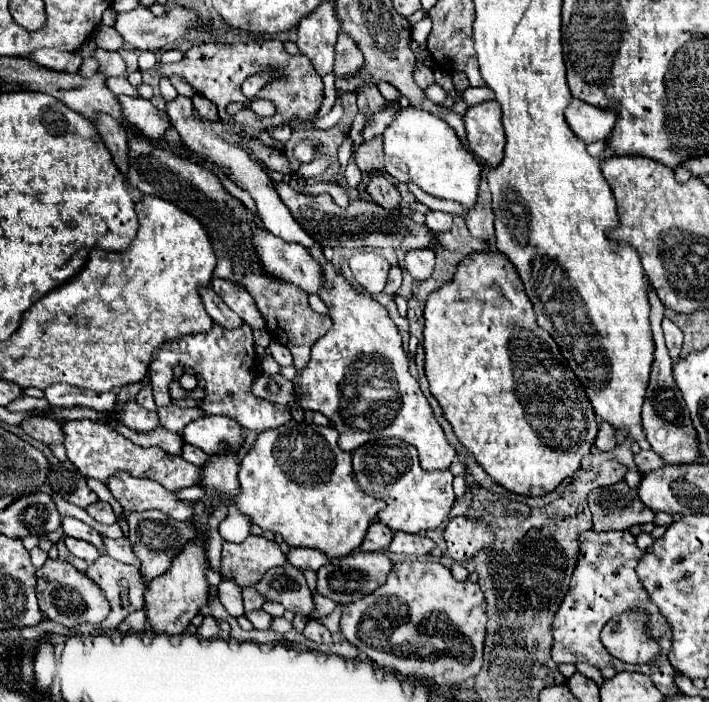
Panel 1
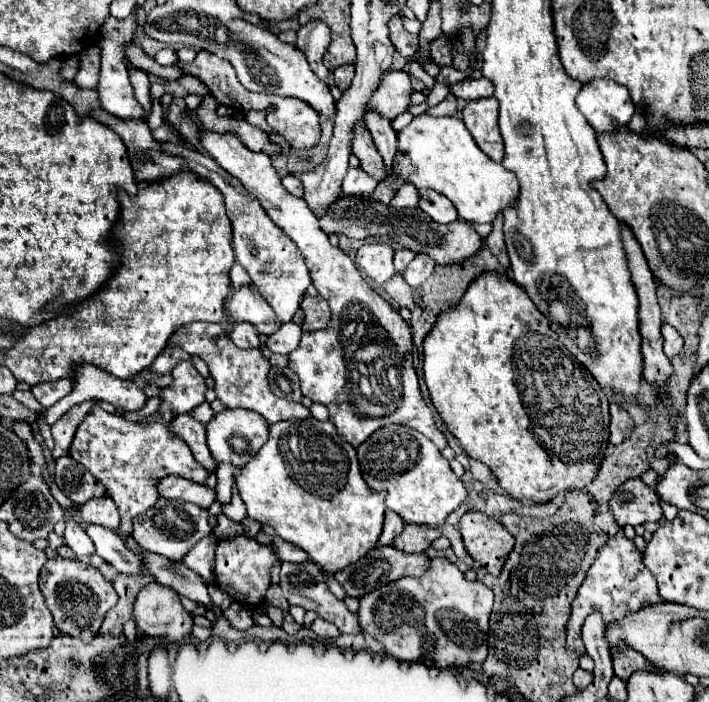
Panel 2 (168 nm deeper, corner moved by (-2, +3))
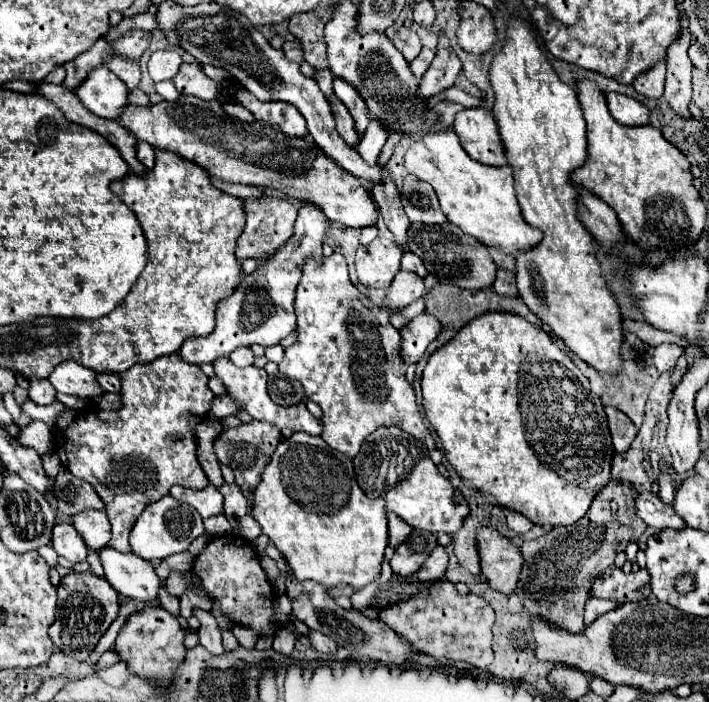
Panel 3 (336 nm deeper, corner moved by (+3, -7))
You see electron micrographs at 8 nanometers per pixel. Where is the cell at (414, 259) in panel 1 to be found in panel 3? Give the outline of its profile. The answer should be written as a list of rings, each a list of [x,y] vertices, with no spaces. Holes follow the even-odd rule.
[[[399,271],[395,275],[391,287],[387,289],[383,309],[387,309],[387,311],[403,309],[403,307],[411,305],[413,301],[417,301],[423,295],[423,291],[425,291],[425,285],[419,275],[413,275],[409,271]]]

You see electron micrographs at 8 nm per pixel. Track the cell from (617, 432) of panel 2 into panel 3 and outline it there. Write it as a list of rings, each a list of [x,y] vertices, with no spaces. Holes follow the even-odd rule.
[[[605,407],[605,413],[607,413],[607,419],[609,419],[613,447],[615,447],[617,453],[625,453],[629,449],[629,445],[633,443],[633,439],[637,437],[637,427],[617,407]]]

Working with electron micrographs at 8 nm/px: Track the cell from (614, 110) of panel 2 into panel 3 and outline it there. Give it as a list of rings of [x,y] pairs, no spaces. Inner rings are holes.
[[[607,93],[607,105],[609,105],[611,115],[623,125],[647,125],[649,123],[649,109],[641,101],[629,95]]]

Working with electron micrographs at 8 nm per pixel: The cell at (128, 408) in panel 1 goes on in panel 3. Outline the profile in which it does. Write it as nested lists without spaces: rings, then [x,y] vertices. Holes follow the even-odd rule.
[[[73,361],[59,363],[53,369],[53,373],[49,375],[49,381],[61,393],[79,395],[79,397],[87,397],[87,399],[95,399],[95,397],[103,395],[101,387],[95,379],[95,371],[81,367],[81,363],[73,363]]]

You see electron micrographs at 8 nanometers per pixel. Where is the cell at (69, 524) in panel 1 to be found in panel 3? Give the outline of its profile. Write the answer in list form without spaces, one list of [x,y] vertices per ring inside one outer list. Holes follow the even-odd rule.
[[[109,547],[101,549],[99,555],[105,567],[105,579],[117,593],[143,603],[157,599],[157,589],[161,583],[149,561],[133,553],[117,553]]]

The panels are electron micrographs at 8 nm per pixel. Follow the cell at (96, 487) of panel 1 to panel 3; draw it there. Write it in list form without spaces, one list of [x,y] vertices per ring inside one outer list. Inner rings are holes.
[[[195,609],[193,615],[201,621],[201,629],[199,629],[201,645],[203,645],[209,653],[213,653],[213,655],[225,653],[225,651],[223,651],[223,645],[221,645],[221,631],[219,631],[219,627],[217,627],[215,617],[213,617],[209,611],[203,611],[203,609]]]

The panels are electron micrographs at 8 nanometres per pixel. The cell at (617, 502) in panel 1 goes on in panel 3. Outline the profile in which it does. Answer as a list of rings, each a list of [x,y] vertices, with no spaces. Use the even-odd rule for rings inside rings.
[[[641,493],[635,499],[637,515],[647,523],[651,529],[685,529],[687,523],[673,511],[673,505],[663,503],[653,493]]]

